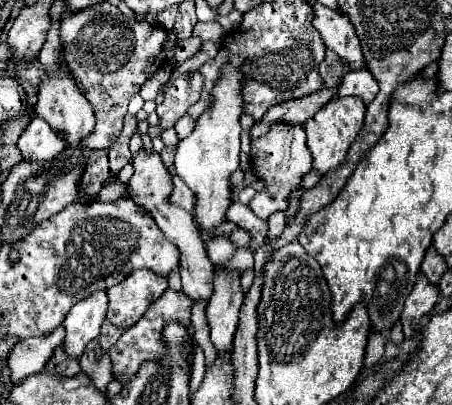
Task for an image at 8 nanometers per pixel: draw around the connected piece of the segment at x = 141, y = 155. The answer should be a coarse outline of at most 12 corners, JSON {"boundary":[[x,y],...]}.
{"boundary":[[158,153],[134,155],[132,201],[180,249],[182,291],[212,295],[214,265],[192,215],[172,205]]}

